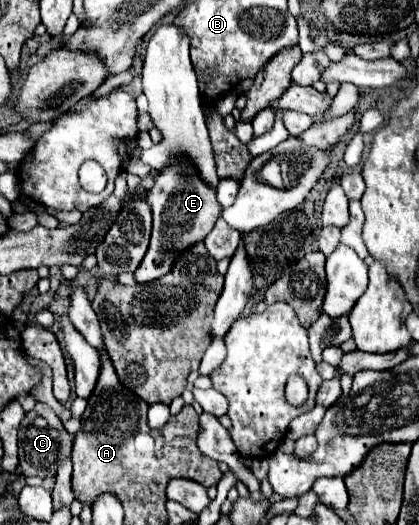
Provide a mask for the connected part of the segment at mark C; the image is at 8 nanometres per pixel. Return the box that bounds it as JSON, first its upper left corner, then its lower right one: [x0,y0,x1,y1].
[19,404,71,476]

